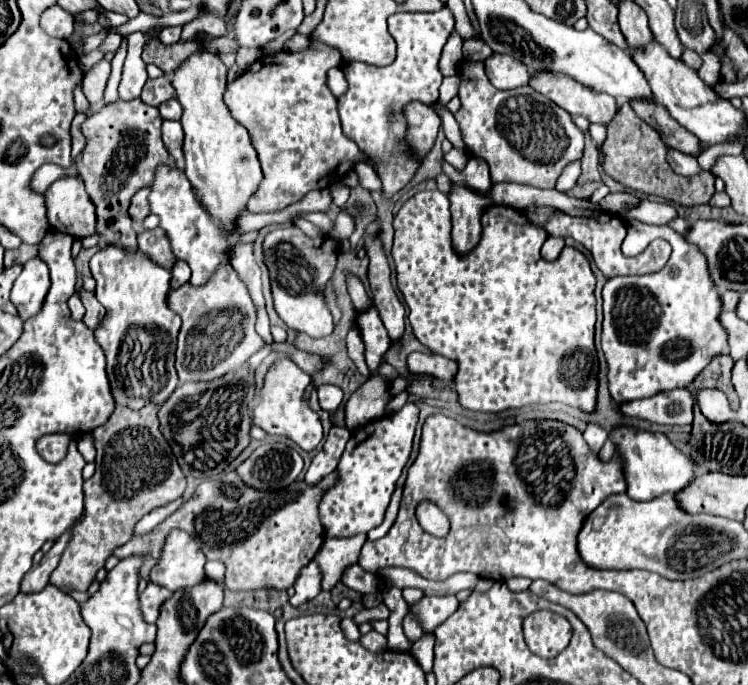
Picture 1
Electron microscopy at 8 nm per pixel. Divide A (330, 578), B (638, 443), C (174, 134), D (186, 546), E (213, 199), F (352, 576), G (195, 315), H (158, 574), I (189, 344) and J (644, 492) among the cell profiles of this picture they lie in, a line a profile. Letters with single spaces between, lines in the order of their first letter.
A
B J
C
D H
E
F
G I

